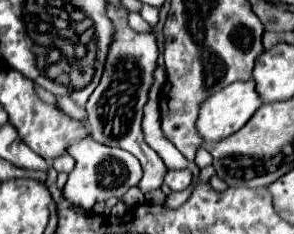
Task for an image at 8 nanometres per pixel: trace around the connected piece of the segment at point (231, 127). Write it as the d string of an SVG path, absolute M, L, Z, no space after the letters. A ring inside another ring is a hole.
M253 79L235 81L213 93L201 105L197 129L207 143L215 143L217 139L225 139L239 131L261 105L263 99L255 91Z

